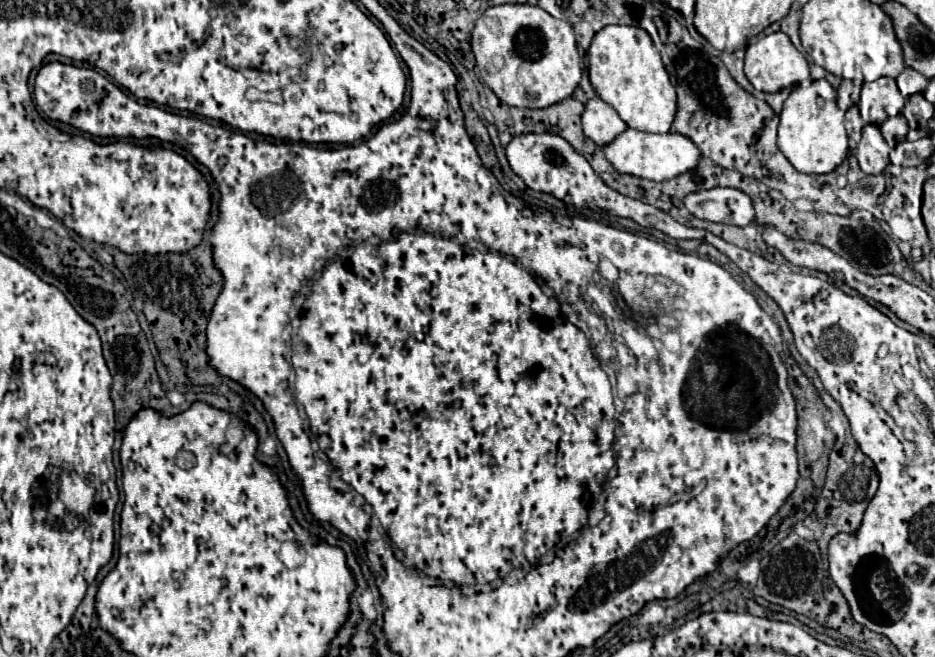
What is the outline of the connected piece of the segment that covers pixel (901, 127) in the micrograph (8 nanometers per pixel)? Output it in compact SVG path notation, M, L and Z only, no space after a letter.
M897 115L896 117L888 118L888 121L884 121L880 125L880 131L886 139L888 145L896 145L896 143L902 143L906 139L906 133L908 133L908 123L903 115Z

